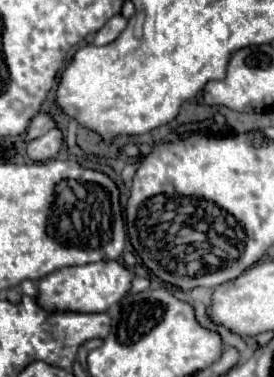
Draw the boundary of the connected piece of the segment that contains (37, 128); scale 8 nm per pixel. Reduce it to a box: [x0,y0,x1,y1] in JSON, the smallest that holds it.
[27,112,55,140]

